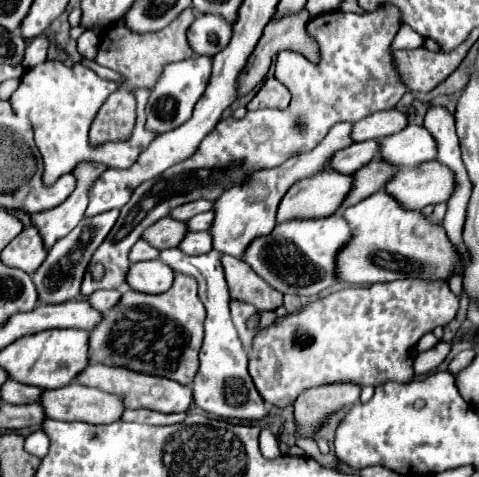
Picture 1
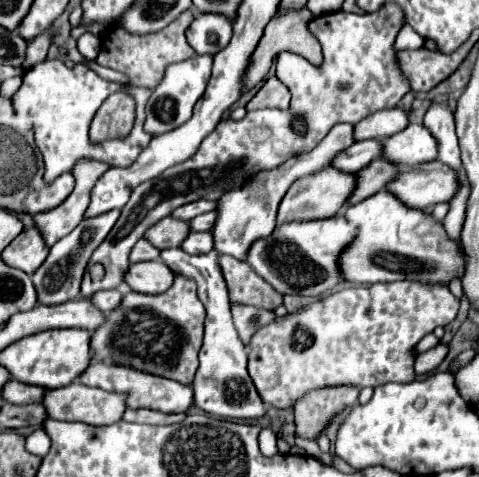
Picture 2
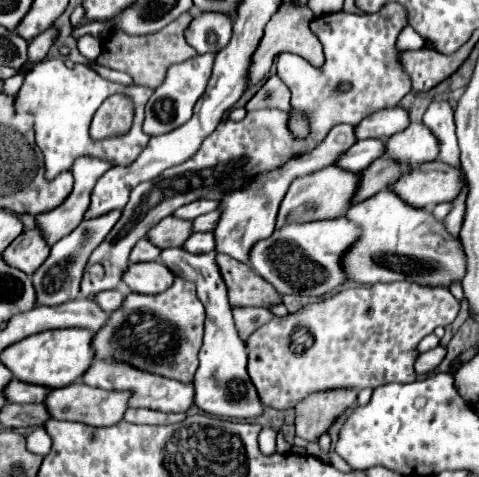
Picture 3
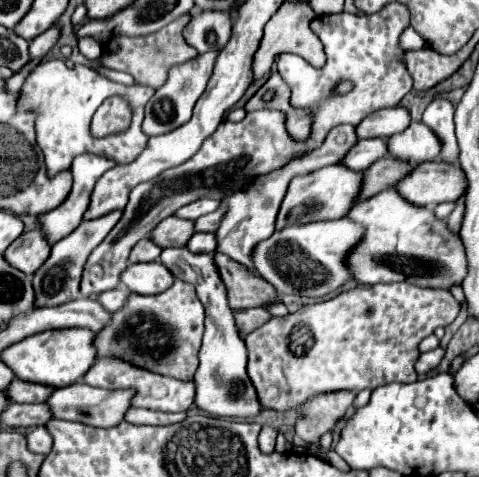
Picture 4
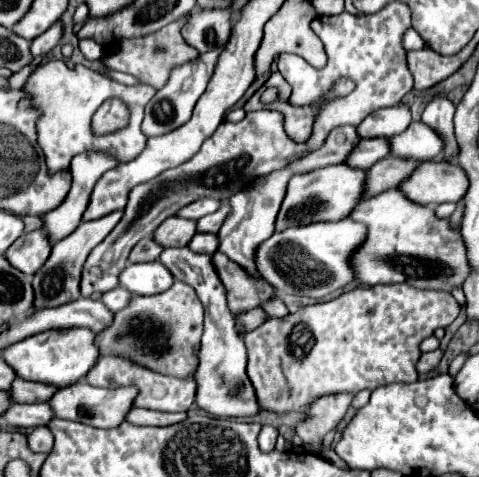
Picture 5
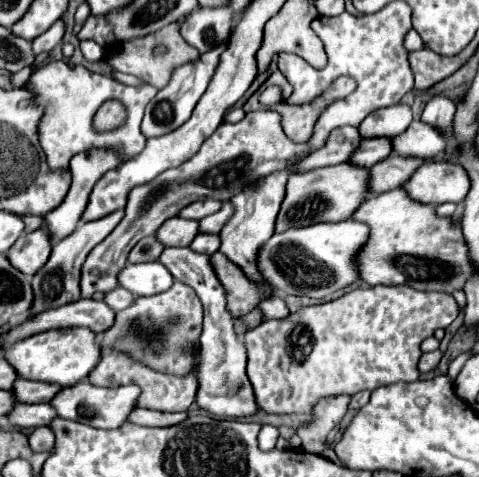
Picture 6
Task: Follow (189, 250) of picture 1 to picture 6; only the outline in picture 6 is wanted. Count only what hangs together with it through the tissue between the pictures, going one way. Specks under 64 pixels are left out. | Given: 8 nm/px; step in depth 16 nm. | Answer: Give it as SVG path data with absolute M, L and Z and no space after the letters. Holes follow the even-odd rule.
M196 234L196 238L190 244L194 252L202 252L202 254L214 254L218 246L220 246L220 238L216 234Z

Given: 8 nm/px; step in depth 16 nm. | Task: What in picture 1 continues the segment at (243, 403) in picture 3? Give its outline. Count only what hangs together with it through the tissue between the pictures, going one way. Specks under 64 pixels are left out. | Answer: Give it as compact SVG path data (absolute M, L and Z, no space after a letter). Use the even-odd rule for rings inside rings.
M178 248L160 252L162 262L166 262L174 272L192 274L198 280L198 296L206 306L206 332L204 344L200 349L200 370L192 382L194 402L208 414L218 418L238 418L238 420L262 420L268 416L268 406L260 392L256 390L250 374L248 374L248 356L236 336L236 328L228 310L228 284L222 268L222 254L218 250L210 250L202 256L186 256Z

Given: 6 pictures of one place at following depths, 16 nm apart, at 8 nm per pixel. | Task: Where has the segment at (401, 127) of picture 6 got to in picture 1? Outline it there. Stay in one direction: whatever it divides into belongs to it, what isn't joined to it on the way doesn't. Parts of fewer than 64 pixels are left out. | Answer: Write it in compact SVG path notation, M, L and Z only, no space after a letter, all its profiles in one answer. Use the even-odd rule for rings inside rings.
M398 110L376 112L352 126L352 142L380 140L384 136L400 132L408 124L408 116Z

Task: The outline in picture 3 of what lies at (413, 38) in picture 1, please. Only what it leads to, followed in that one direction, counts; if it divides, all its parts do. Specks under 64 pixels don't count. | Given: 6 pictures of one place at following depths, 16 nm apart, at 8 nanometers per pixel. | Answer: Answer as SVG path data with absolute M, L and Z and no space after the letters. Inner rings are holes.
M404 26L404 30L400 32L398 40L396 40L396 48L398 50L414 50L414 48L422 48L424 46L424 38L420 34L416 34L412 30L412 26Z

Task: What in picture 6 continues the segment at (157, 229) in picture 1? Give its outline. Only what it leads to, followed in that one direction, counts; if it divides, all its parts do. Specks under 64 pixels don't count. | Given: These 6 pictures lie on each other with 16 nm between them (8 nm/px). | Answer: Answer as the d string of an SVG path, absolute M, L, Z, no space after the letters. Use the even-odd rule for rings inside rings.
M168 218L158 230L156 240L164 246L188 246L192 238L198 234L198 222L196 220L184 220L184 218Z

